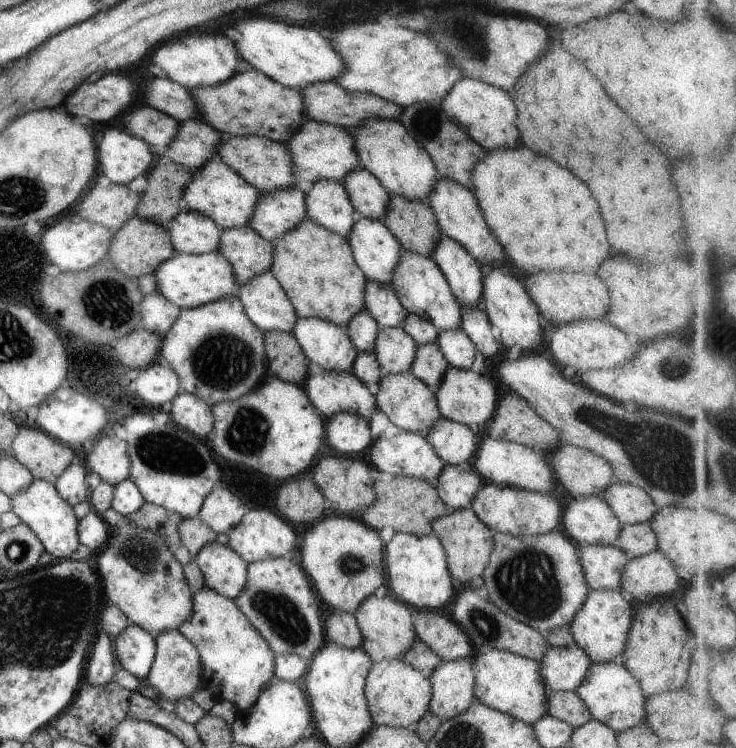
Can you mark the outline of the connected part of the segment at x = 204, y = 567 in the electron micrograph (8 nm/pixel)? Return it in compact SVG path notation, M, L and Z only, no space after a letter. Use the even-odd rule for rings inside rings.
M217 541L202 548L194 562L202 572L205 587L225 598L235 600L248 581L244 560Z

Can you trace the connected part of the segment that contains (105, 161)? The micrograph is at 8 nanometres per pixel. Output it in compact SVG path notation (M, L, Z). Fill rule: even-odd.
M116 128L106 129L102 136L98 137L97 158L99 160L99 172L110 179L116 185L128 185L138 178L146 176L157 159L157 154L146 142L133 136L124 130Z

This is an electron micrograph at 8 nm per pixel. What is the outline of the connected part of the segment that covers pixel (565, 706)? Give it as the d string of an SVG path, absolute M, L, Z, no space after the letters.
M549 691L548 698L548 714L575 730L594 719L576 692Z

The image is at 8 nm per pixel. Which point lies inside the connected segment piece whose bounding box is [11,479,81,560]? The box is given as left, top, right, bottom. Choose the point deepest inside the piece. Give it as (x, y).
(51, 518)

